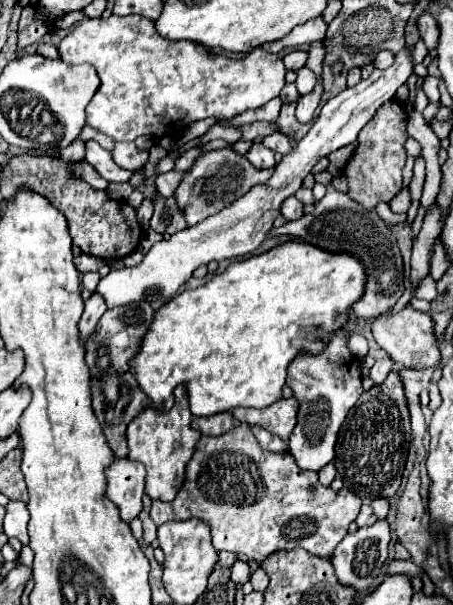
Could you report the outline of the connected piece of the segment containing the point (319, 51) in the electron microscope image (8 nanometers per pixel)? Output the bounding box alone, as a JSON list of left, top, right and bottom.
[306,41,324,79]

